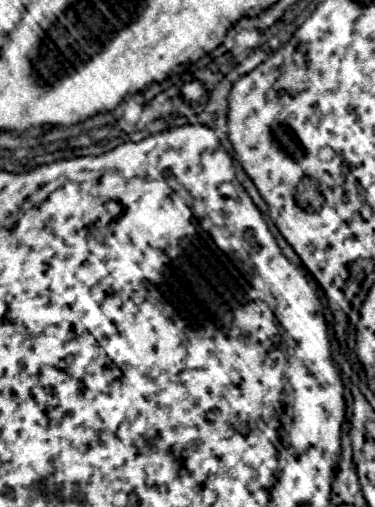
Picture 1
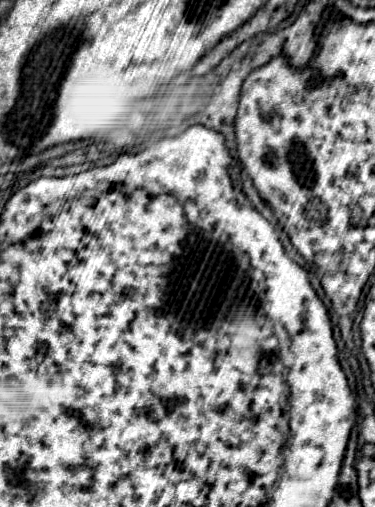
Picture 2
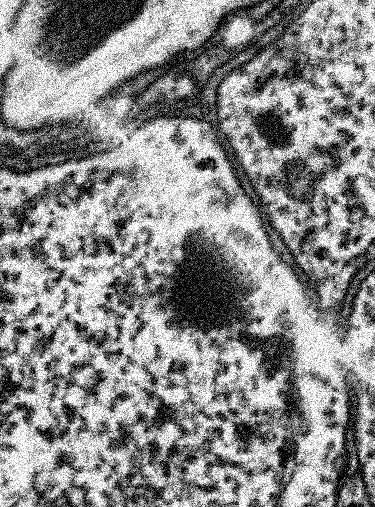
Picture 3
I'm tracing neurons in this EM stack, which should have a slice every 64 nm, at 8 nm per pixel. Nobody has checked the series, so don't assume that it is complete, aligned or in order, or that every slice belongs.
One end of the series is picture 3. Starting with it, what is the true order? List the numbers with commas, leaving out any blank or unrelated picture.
3, 1, 2

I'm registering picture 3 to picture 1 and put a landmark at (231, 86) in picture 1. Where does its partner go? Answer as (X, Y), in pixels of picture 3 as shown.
(224, 80)

